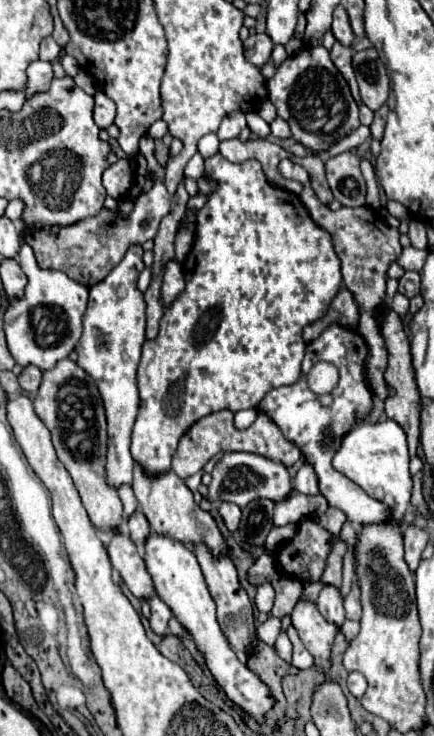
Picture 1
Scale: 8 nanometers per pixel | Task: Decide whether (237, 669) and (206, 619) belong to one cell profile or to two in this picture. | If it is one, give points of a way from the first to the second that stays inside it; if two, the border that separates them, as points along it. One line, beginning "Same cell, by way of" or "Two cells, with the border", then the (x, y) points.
Same cell, by way of (226, 669)

